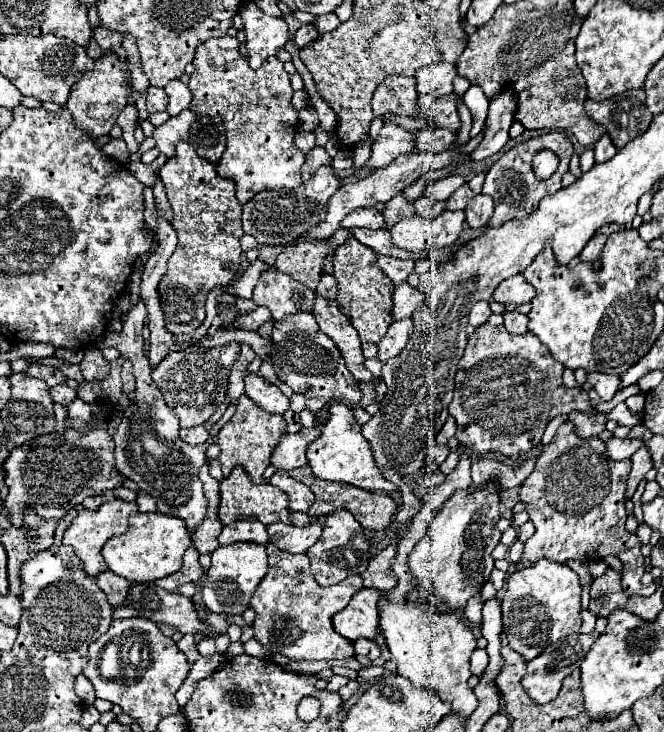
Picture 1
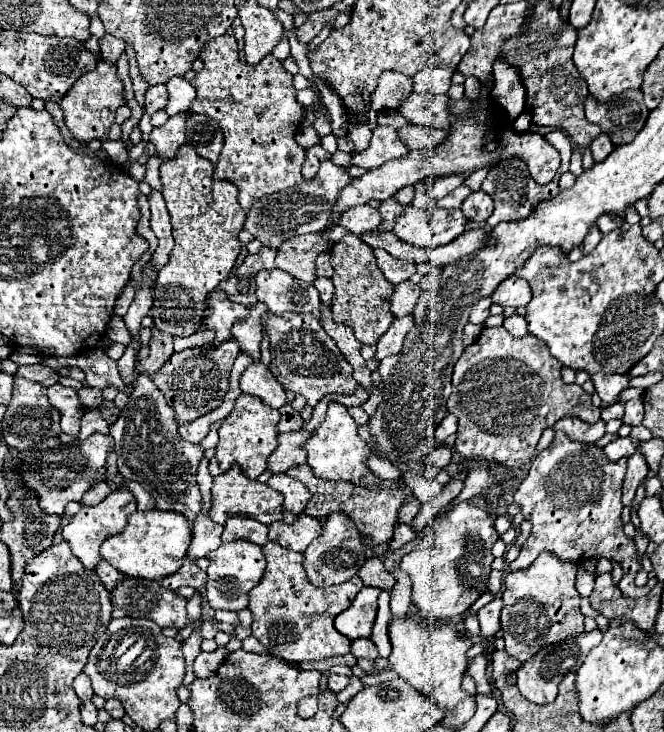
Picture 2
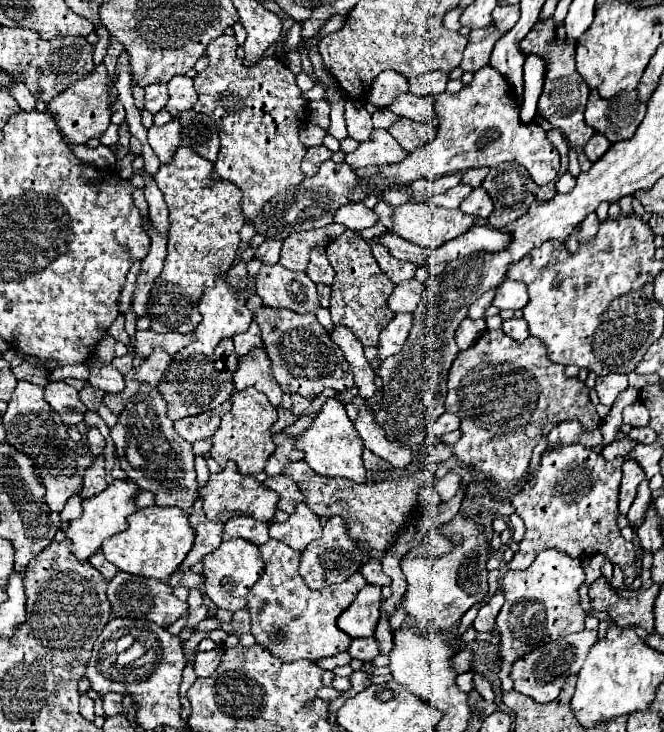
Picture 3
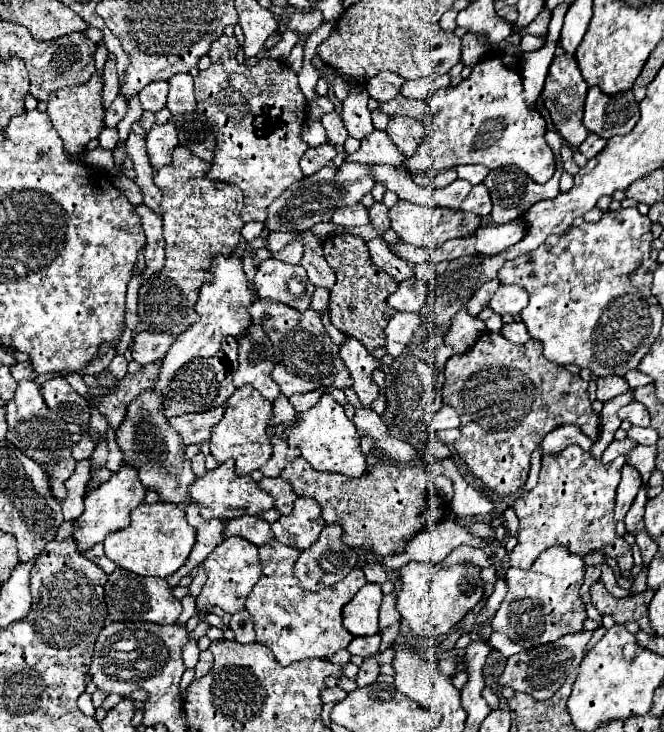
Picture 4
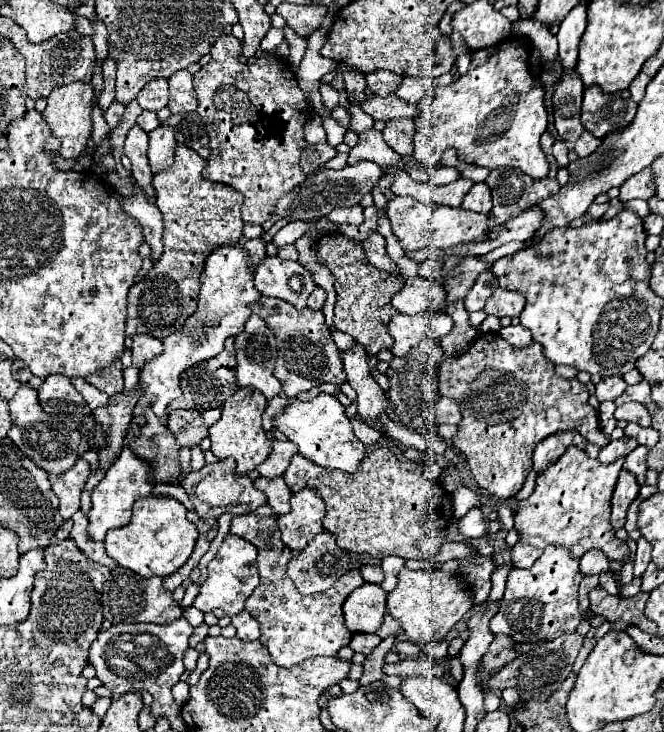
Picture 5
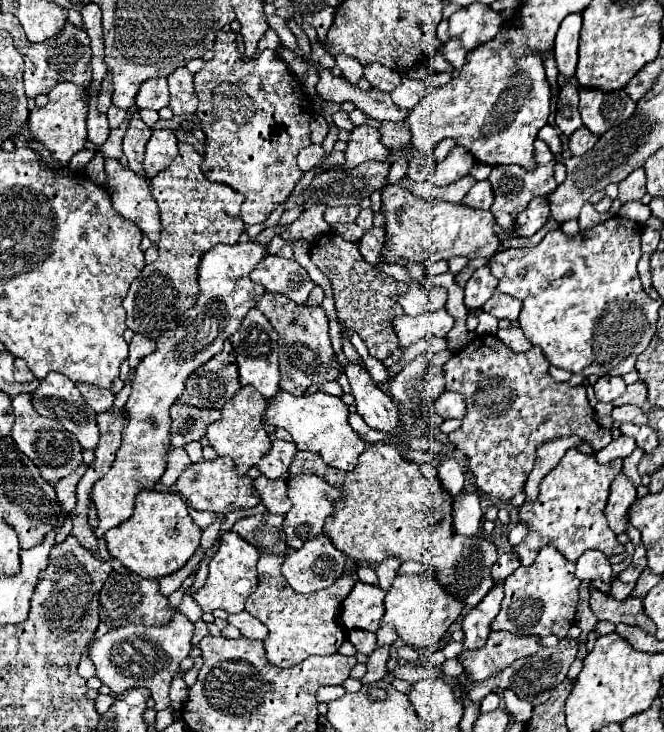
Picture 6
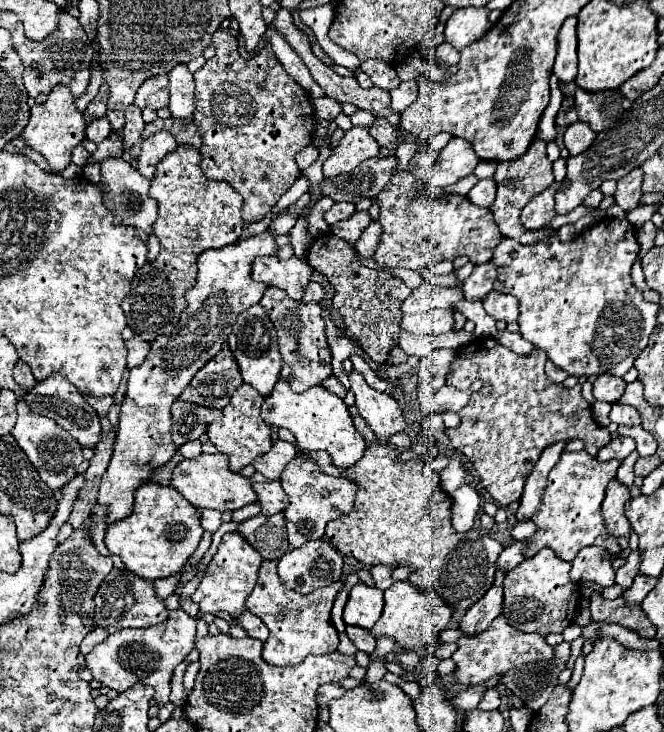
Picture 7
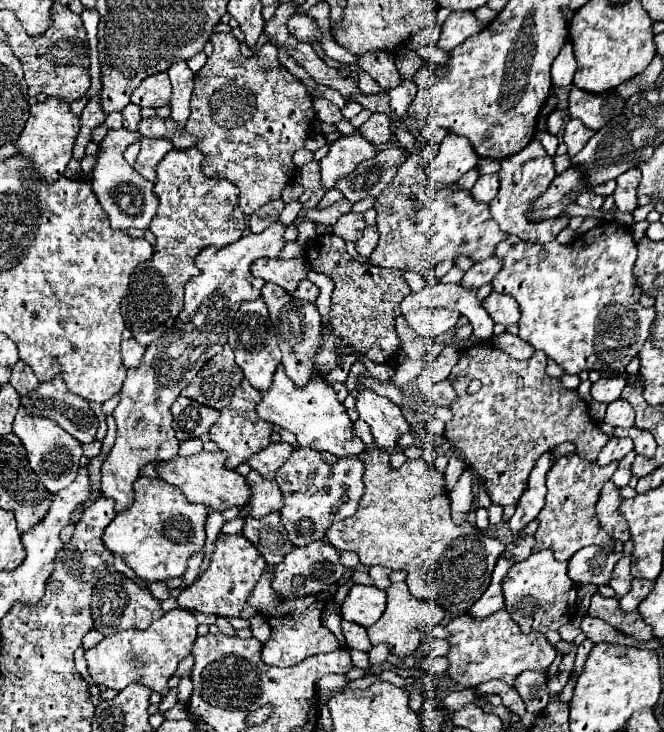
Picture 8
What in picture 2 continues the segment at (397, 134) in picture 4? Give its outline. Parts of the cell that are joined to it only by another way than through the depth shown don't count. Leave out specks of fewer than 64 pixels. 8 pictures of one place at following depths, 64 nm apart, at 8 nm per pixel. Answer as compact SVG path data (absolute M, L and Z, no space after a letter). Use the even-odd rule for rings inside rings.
M406 126L406 128L400 128L400 138L406 142L408 150L432 150L432 148L438 148L448 132L446 130L436 130L436 128L430 128L430 126Z

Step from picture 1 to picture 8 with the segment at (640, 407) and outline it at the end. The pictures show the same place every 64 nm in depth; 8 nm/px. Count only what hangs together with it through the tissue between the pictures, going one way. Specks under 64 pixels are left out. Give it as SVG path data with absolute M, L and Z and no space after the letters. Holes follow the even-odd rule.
M616 400L616 402L608 404L604 422L612 424L612 426L620 426L620 428L632 428L634 418L636 418L634 408L626 400Z

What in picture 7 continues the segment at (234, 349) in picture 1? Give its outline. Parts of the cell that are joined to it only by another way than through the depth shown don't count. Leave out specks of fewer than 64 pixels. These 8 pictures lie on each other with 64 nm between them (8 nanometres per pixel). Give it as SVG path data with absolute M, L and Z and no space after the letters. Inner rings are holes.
M224 344L220 354L216 354L208 364L204 364L200 372L196 372L196 376L182 392L180 400L222 410L230 402L232 392L240 384L242 384L242 376L238 364L228 344Z

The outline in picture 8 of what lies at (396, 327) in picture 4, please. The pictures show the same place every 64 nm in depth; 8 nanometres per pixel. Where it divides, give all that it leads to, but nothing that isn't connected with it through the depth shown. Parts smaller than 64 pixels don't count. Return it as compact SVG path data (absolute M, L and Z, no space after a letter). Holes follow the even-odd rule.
M416 310L416 312L408 312L404 314L406 324L420 336L428 336L428 338L436 338L440 334L444 334L446 330L452 330L456 326L456 320L460 318L460 312L452 312L452 310Z

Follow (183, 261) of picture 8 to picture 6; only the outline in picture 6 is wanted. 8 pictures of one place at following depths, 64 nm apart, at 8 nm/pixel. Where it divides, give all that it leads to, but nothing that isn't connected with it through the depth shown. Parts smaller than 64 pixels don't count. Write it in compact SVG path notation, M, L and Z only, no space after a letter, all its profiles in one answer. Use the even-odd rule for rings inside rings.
M178 144L178 156L174 162L150 180L164 228L160 236L160 256L132 282L122 304L128 314L126 326L152 340L174 330L180 324L180 316L196 304L198 262L204 252L216 244L236 244L244 232L244 222L240 218L244 196L226 184L206 180L200 164L202 156L192 146Z

